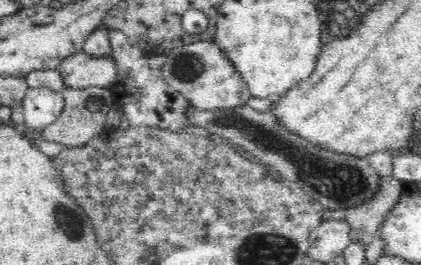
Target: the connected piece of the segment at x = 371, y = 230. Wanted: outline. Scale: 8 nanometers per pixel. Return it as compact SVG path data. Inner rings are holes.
M393 175L379 176L379 188L367 202L351 208L321 210L322 220L344 218L351 227L351 240L367 247L379 234L386 216L399 202L402 190L403 182Z

